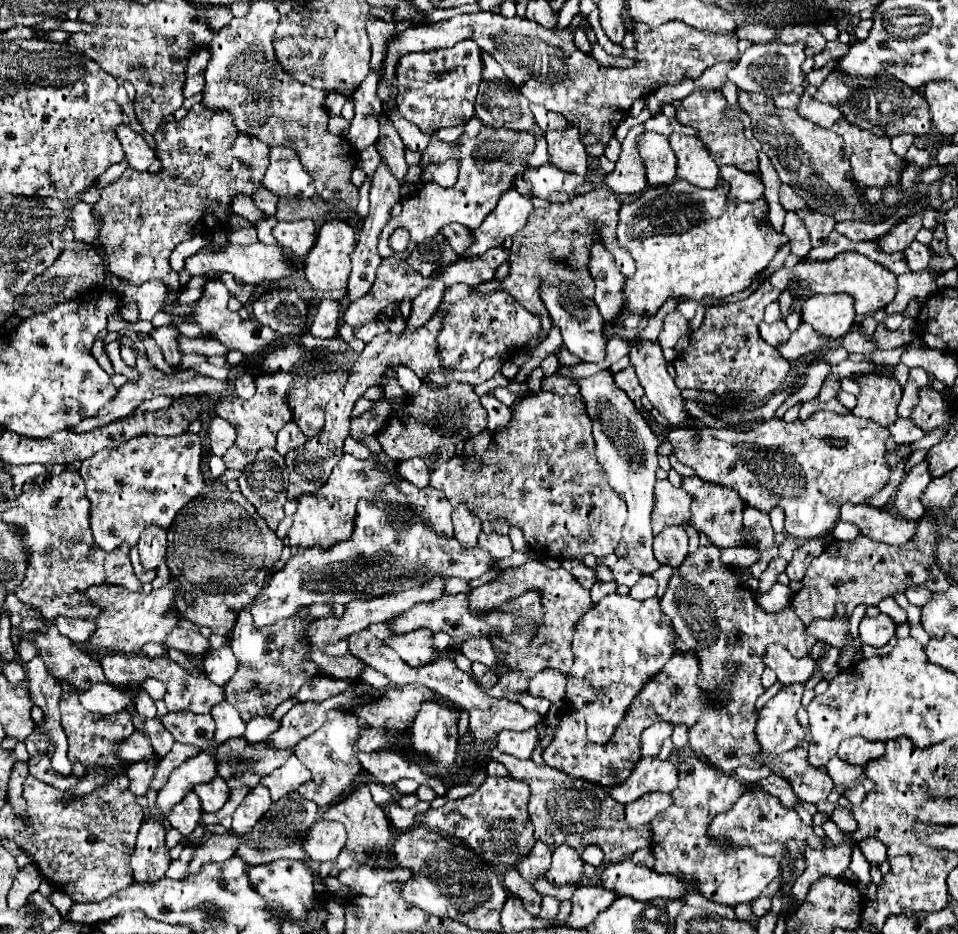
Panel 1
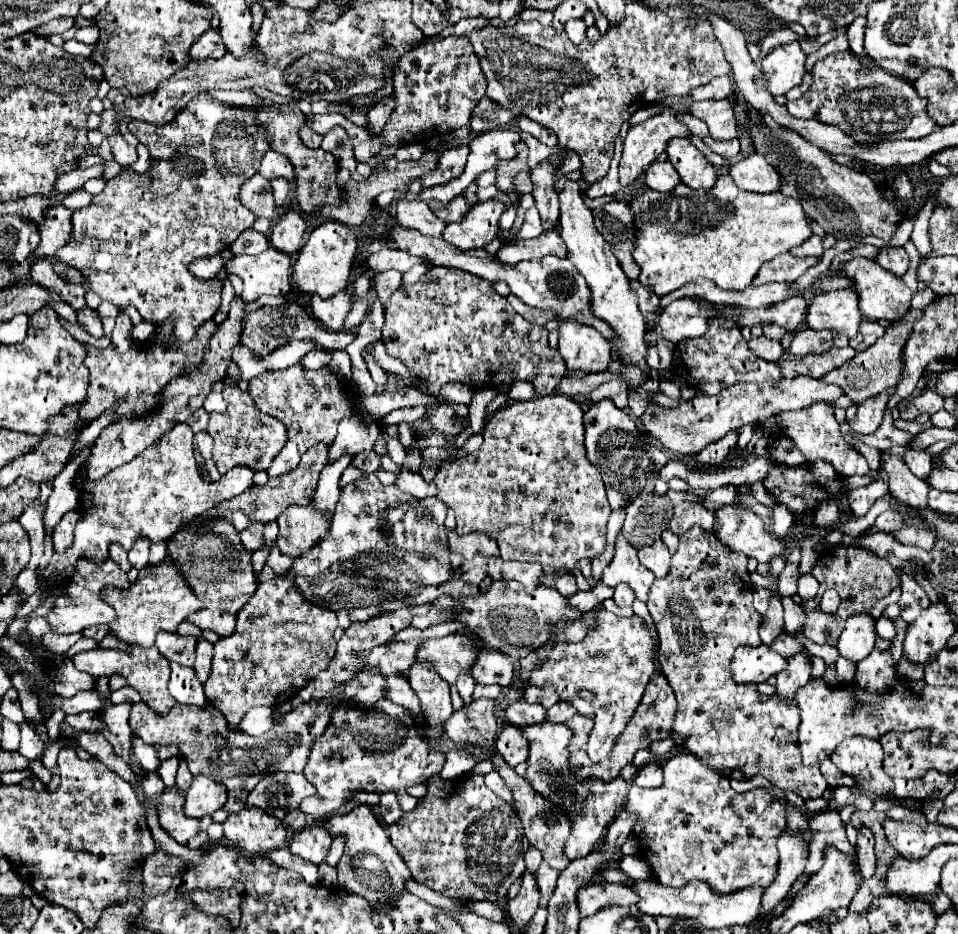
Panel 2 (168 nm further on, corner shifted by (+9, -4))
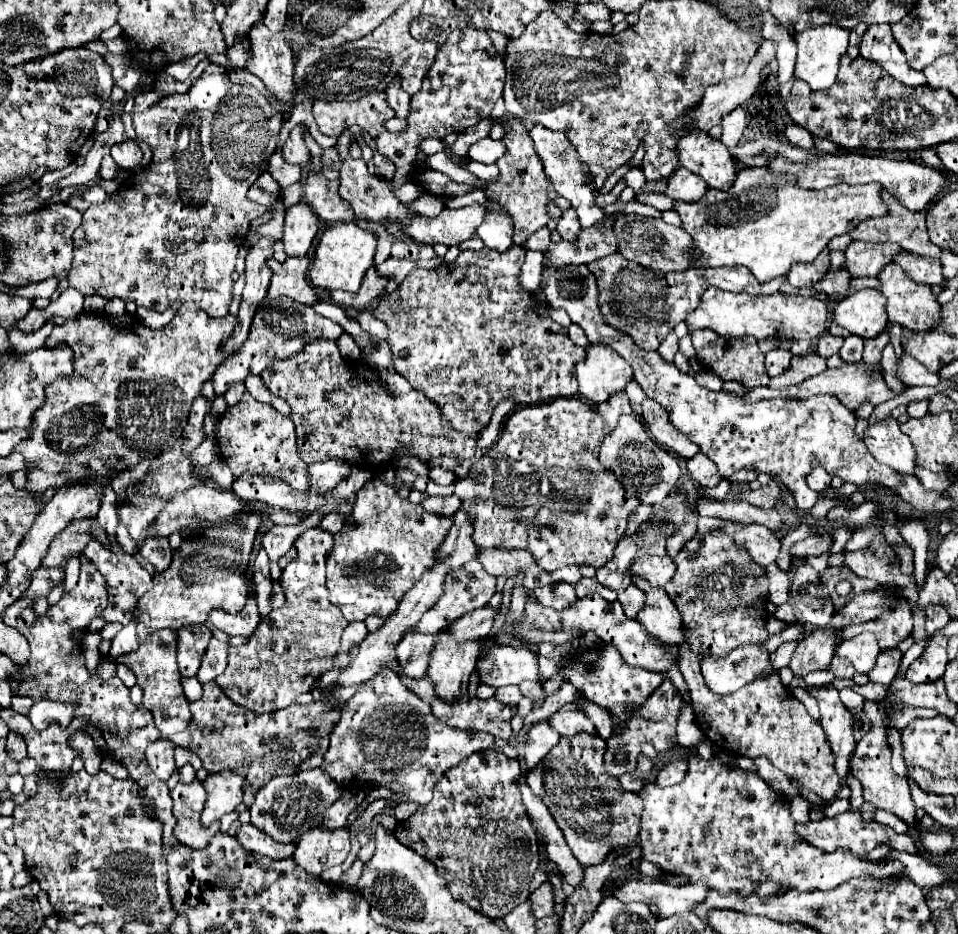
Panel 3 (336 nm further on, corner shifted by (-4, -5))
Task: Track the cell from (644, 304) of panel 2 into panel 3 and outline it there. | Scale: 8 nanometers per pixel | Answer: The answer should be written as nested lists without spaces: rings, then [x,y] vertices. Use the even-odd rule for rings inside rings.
[[[619,252],[613,256],[599,258],[597,262],[587,264],[589,272],[597,278],[599,288],[599,304],[601,304],[601,316],[609,326],[615,330],[621,330],[623,334],[629,334],[637,346],[643,350],[657,350],[659,344],[665,340],[665,336],[685,320],[695,308],[705,292],[705,288],[715,286],[721,290],[731,292],[747,292],[747,294],[775,294],[779,292],[779,286],[787,280],[775,278],[771,282],[757,282],[753,274],[749,274],[749,268],[745,266],[721,266],[713,270],[685,270],[685,272],[655,272],[645,270],[645,266],[625,260]]]

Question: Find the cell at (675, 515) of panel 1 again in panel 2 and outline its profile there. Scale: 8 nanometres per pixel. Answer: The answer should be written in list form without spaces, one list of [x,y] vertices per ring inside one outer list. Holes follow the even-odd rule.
[[[682,501],[680,505],[674,507],[674,515],[668,523],[668,529],[682,535],[688,531],[692,525],[700,525],[706,531],[712,531],[714,523],[714,513],[708,511],[704,505],[694,503],[694,501]]]

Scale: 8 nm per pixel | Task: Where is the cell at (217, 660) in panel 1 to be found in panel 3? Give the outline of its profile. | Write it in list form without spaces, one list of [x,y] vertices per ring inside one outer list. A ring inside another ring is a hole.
[[[211,638],[207,654],[203,654],[203,662],[197,672],[197,680],[201,684],[207,684],[215,680],[221,672],[225,672],[225,666],[227,666],[227,644],[219,642],[217,638]]]

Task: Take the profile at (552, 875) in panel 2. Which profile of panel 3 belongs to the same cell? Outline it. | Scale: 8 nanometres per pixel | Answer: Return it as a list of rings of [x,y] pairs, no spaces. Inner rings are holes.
[[[549,882],[541,884],[535,892],[531,892],[529,894],[529,902],[531,902],[531,914],[535,918],[551,916],[553,914],[553,894],[551,894]]]

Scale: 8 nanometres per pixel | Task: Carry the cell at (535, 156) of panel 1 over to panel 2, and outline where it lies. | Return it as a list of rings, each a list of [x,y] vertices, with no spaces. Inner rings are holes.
[[[490,131],[482,133],[480,137],[470,141],[470,155],[464,173],[458,179],[452,179],[440,187],[422,191],[422,195],[406,193],[410,201],[428,201],[438,199],[442,203],[448,203],[458,193],[462,193],[480,173],[490,171],[496,167],[496,161],[514,161],[516,159],[516,141],[522,141],[520,133],[516,131]]]

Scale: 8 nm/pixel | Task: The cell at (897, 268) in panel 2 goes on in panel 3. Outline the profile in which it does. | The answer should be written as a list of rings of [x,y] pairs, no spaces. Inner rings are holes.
[[[853,242],[845,252],[845,270],[853,278],[859,276],[877,276],[881,272],[881,266],[889,264],[893,254],[897,254],[901,248],[893,242]]]

